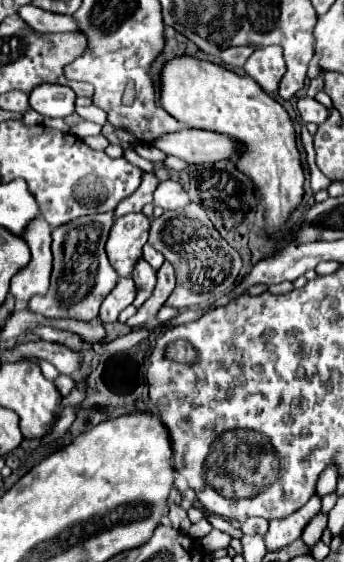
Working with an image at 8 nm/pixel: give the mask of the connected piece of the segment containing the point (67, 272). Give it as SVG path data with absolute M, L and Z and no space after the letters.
M112 213L78 217L68 225L60 225L60 229L52 231L52 253L54 253L54 269L52 269L52 285L48 295L34 297L28 303L28 309L46 317L72 317L80 321L92 321L98 317L98 309L104 297L112 291L118 281L118 273L108 263L104 243L108 239L108 231L114 225Z

